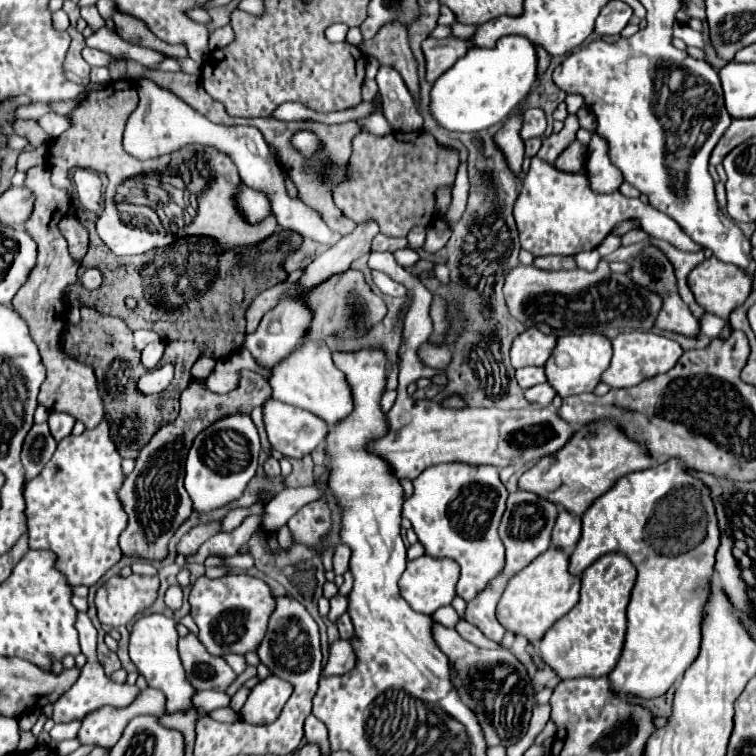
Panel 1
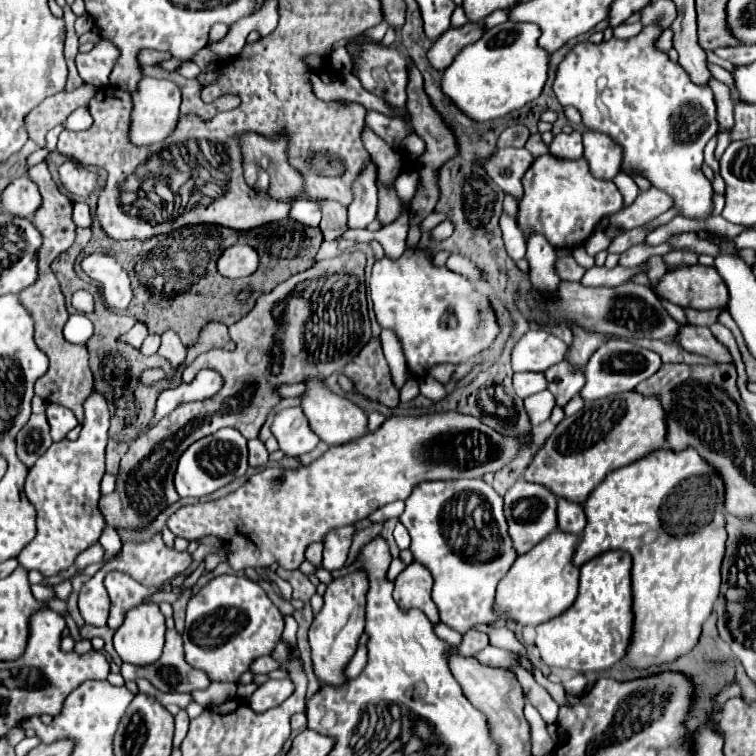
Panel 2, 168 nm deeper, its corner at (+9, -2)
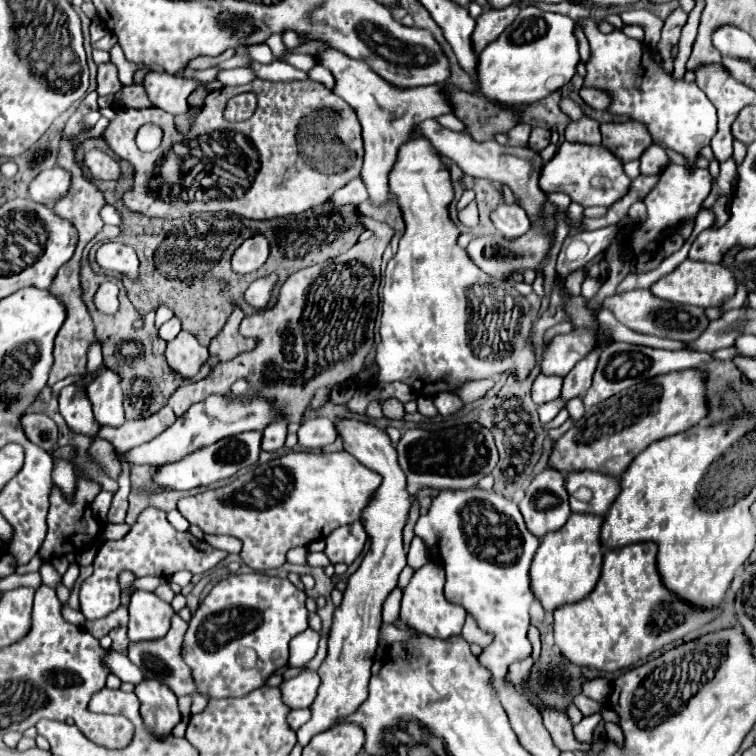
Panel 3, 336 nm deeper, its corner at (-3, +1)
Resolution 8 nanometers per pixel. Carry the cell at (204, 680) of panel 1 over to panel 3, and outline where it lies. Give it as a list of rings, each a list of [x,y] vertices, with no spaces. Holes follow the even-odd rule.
[[[174,616],[172,618],[172,626],[170,626],[170,630],[168,630],[168,634],[164,638],[142,642],[142,644],[130,644],[128,646],[128,658],[130,658],[132,664],[136,664],[142,670],[144,678],[160,680],[176,696],[196,694],[196,682],[192,680],[192,670],[188,668],[188,664],[182,658],[182,642],[184,642],[186,630],[188,630],[188,624],[180,616]]]

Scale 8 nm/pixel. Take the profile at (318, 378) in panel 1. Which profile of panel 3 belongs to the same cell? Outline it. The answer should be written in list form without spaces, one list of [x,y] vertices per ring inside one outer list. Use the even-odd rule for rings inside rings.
[[[336,418],[334,422],[338,436],[342,438],[344,450],[360,460],[366,468],[372,468],[382,476],[382,484],[372,498],[372,504],[362,514],[364,528],[372,540],[368,554],[364,556],[360,568],[348,578],[342,604],[334,610],[332,628],[328,634],[328,654],[318,668],[320,688],[314,704],[310,706],[312,718],[298,732],[298,744],[306,746],[316,732],[328,730],[334,726],[336,718],[356,712],[356,708],[368,698],[368,680],[372,656],[380,640],[382,624],[382,604],[392,588],[398,584],[398,574],[406,566],[406,552],[402,548],[402,528],[410,510],[410,496],[406,488],[406,476],[398,466],[396,450],[382,428],[376,428],[370,422],[360,422],[352,418]]]

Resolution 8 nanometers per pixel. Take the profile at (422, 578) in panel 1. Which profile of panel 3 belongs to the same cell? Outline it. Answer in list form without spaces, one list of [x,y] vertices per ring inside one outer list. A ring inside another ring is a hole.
[[[428,562],[414,572],[412,580],[404,588],[400,618],[414,630],[424,632],[434,638],[448,638],[452,634],[460,634],[466,612],[464,612],[464,608],[460,608],[456,604],[448,604],[444,600],[444,568],[440,564]]]

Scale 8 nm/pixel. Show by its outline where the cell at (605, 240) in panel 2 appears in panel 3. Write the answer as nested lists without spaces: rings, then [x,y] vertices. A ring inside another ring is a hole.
[[[584,267],[578,269],[575,272],[572,272],[567,278],[566,278],[566,288],[568,288],[568,292],[572,294],[573,296],[577,296],[581,292],[581,284],[584,281],[586,277],[585,269]]]

